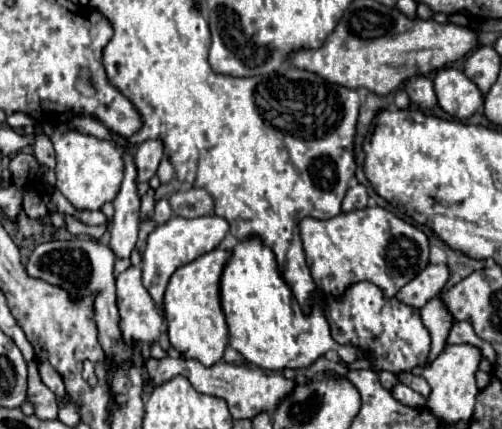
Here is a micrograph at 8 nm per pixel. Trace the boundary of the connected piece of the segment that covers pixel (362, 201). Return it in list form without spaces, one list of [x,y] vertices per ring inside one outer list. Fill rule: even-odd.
[[[363,184],[351,186],[345,194],[345,198],[343,198],[341,210],[351,212],[351,210],[357,210],[357,208],[365,208],[365,206],[367,206],[367,188]]]

